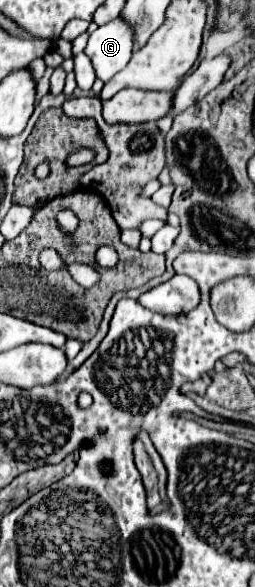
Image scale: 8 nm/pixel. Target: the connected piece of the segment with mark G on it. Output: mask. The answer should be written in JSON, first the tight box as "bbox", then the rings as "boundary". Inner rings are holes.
{"bbox":[85,19,131,83],"boundary":[[[115,19],[101,25],[91,33],[85,53],[89,55],[97,79],[107,83],[117,71],[121,71],[131,59],[131,27],[123,19]]]}

